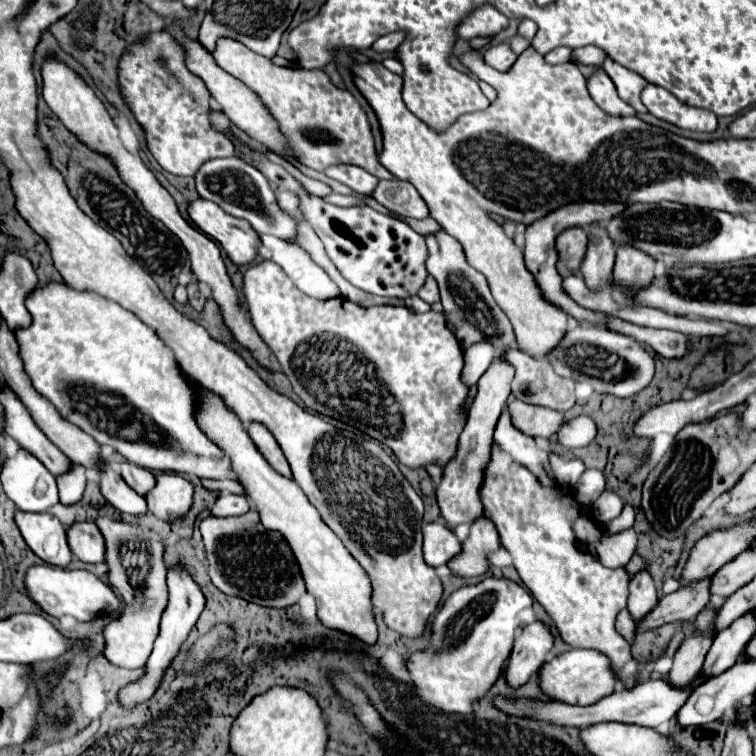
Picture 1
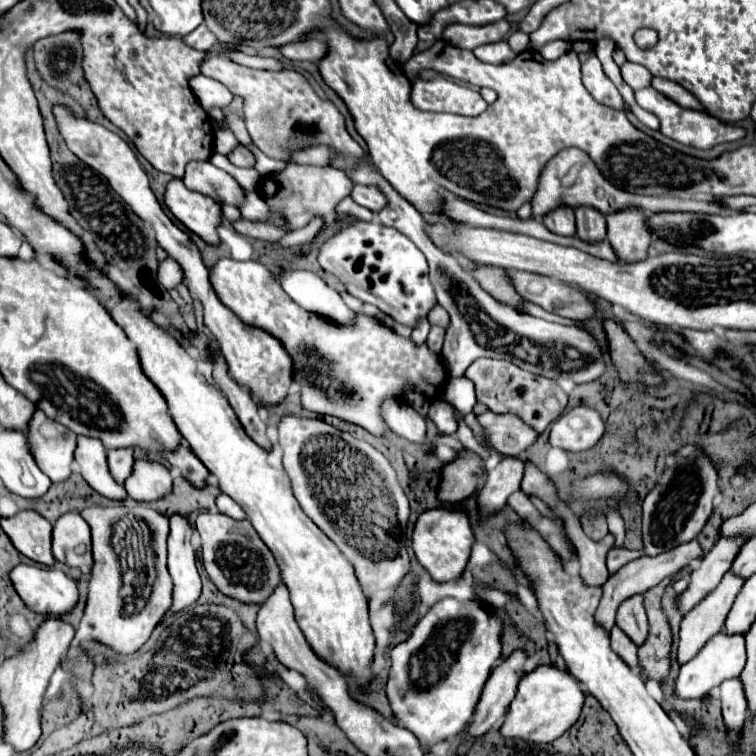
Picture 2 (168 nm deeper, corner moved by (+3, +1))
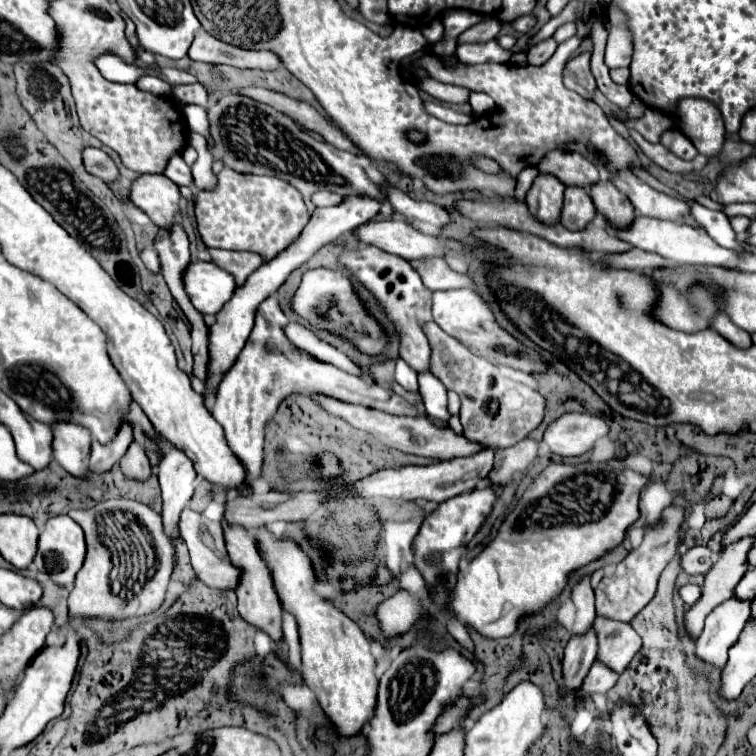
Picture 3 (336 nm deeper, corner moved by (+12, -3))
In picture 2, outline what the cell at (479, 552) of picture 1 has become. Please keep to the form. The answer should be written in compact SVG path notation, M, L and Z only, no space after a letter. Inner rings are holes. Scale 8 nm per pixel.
M507 456L493 470L489 470L487 484L479 494L479 504L485 514L491 514L507 504L507 498L521 486L523 470L525 470L523 456Z

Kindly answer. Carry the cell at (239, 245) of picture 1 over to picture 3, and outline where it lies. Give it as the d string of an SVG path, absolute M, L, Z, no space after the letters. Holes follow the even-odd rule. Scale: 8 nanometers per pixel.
M144 174L134 180L130 200L142 208L160 228L170 228L180 212L182 194L172 180L162 174Z

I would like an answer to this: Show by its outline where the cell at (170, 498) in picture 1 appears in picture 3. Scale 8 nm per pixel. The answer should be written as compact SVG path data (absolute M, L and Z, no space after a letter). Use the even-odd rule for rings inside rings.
M132 442L128 452L124 454L124 460L120 460L120 468L122 468L122 474L134 482L146 482L152 476L148 456L136 442Z

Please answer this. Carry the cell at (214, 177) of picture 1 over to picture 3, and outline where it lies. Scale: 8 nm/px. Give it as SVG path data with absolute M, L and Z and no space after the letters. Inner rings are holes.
M180 154L172 156L170 162L168 162L168 168L164 172L174 184L178 186L192 186L194 184L194 178L192 178L192 172L190 172L190 166L182 160Z

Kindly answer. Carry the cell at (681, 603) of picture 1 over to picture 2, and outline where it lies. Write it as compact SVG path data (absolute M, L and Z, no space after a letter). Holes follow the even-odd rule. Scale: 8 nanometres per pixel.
M721 536L721 540L713 546L711 552L705 554L705 558L695 564L693 574L691 574L691 584L689 588L677 598L679 610L683 614L687 614L691 608L695 608L709 590L713 590L713 586L717 586L721 582L721 576L731 568L735 556L739 554L741 546L747 542L745 536Z

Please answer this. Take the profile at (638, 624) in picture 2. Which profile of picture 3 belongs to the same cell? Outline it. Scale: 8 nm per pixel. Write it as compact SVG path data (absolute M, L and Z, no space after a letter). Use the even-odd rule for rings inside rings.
M596 616L594 628L598 632L598 658L606 662L608 668L624 672L634 654L640 650L638 632L630 624L604 620L604 616Z

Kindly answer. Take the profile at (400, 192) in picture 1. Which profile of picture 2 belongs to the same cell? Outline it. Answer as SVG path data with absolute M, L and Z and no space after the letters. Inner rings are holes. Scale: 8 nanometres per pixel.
M353 186L349 196L353 198L353 202L357 202L363 208L369 208L373 212L379 212L385 206L385 196L381 196L379 188L373 186Z

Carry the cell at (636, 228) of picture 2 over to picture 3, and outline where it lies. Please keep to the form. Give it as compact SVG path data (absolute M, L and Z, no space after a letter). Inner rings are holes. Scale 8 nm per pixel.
M600 180L592 186L592 190L588 190L588 194L592 196L596 212L606 220L608 226L628 228L628 224L632 224L636 218L632 202L610 180Z

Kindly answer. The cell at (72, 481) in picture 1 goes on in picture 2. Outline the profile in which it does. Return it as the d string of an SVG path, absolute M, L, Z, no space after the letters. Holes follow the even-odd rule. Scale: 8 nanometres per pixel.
M35 410L27 426L27 440L33 460L51 478L51 482L65 482L65 478L71 476L77 444L75 432L49 420L41 410Z

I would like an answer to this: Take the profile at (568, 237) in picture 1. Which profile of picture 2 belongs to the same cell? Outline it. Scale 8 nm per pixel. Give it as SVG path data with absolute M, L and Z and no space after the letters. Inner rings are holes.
M559 206L543 216L543 224L559 236L573 236L575 234L575 216L571 206Z

